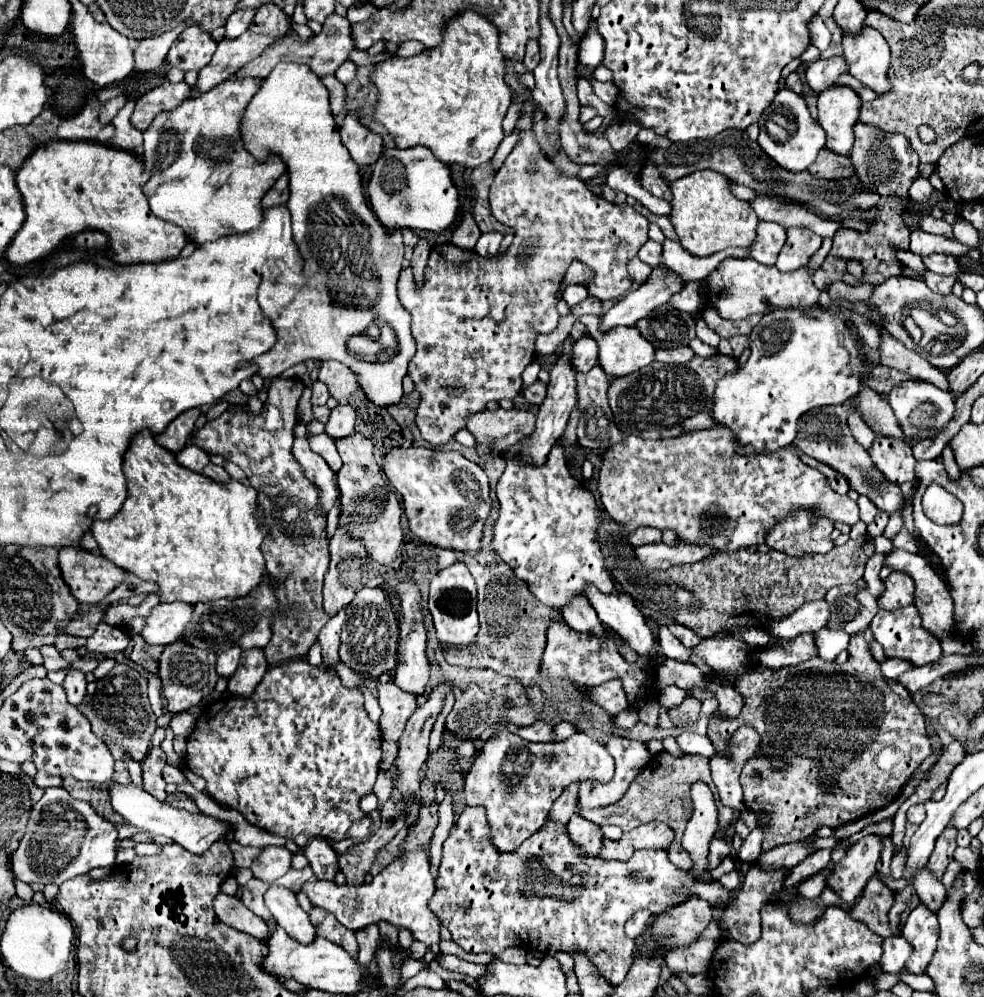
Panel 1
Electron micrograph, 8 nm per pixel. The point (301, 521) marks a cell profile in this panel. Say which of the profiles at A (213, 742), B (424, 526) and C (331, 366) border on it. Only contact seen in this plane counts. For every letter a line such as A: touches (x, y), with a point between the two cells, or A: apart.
A: touches (287, 660)
B: apart
C: apart

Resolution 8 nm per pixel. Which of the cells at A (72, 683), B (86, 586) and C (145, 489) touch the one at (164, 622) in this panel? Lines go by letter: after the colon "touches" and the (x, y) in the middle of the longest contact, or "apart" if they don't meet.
A: apart
B: apart
C: touches (178, 600)

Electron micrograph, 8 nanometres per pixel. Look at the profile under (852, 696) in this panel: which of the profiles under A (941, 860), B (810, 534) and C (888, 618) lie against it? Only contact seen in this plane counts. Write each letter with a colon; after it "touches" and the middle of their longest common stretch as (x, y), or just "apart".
A: apart
B: apart
C: touches (872, 633)

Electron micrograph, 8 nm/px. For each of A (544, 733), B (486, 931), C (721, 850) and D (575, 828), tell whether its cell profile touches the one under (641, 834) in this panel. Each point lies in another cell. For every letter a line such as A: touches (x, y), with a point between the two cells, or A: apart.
A: apart
B: touches (631, 856)
C: apart
D: touches (601, 846)

